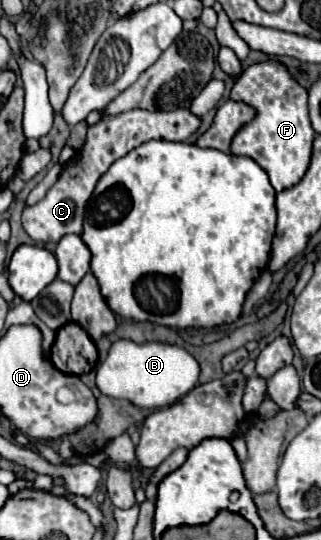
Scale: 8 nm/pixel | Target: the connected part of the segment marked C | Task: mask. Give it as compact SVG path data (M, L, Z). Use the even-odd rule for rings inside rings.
M133 108L121 114L101 114L101 120L95 126L89 126L87 140L79 152L63 166L57 182L49 188L43 200L23 210L23 228L37 242L59 242L65 234L83 234L83 218L87 202L99 182L99 178L109 170L109 166L129 154L133 148L141 146L147 140L187 140L201 126L201 118L195 116L189 108L177 110L141 110Z

